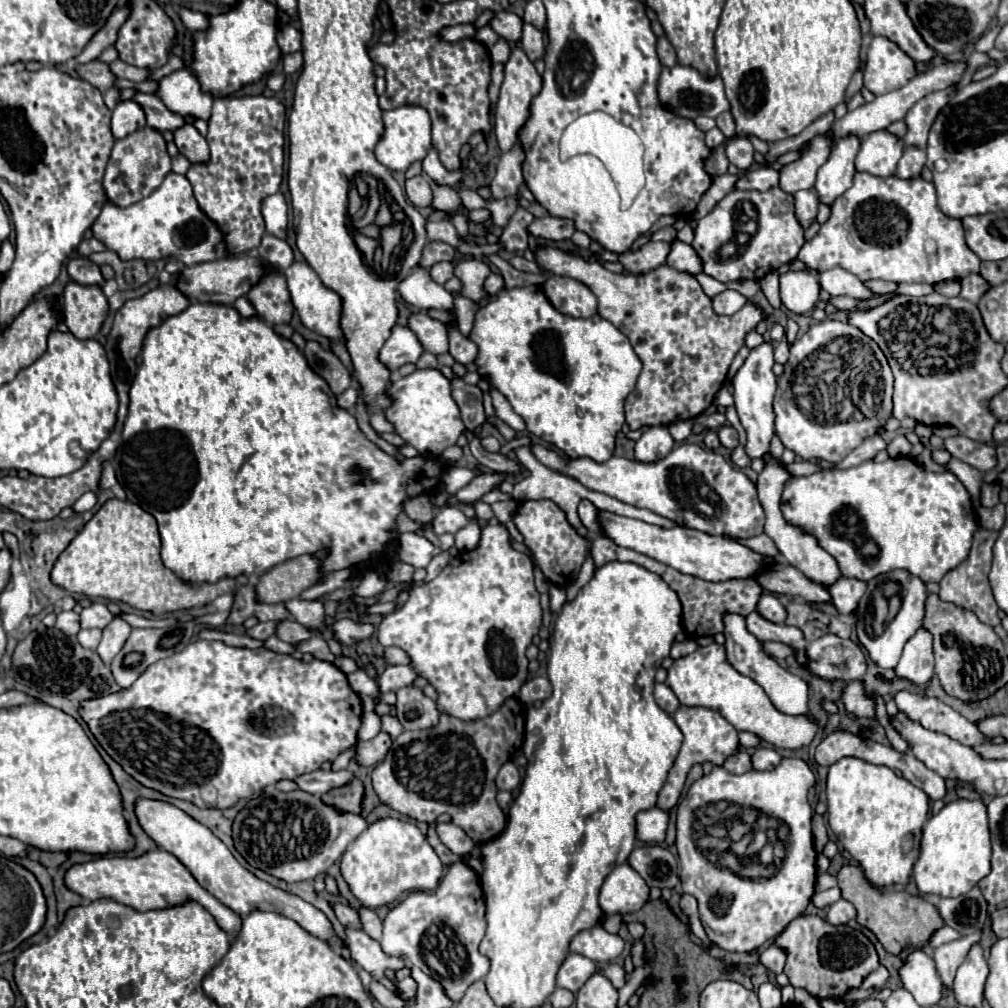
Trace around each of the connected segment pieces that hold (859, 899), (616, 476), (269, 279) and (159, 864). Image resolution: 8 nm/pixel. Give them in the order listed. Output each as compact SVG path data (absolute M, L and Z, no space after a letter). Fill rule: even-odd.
M852 864L842 866L836 878L838 878L838 888L842 890L842 898L852 902L858 910L856 916L858 924L872 930L878 942L892 954L900 954L906 946L922 948L928 942L930 934L944 924L932 902L924 900L922 896L912 896L904 890L876 890L864 878L858 866Z
M684 442L676 446L666 458L656 462L638 462L618 456L612 456L604 464L596 464L590 458L564 460L554 450L548 450L540 444L534 446L532 452L550 470L562 472L582 482L586 488L604 492L636 508L646 508L684 528L740 540L764 532L766 516L756 494L756 484L744 472L736 470L722 454L714 450L702 450L698 444Z
M268 270L258 284L254 284L246 296L250 304L256 308L258 316L264 318L270 326L286 324L292 318L294 306L290 302L290 292L286 290L284 274L276 270Z
M152 848L144 852L138 858L130 856L100 856L96 860L84 862L84 864L72 864L64 874L64 884L68 890L80 894L86 900L98 900L98 898L110 898L120 904L132 906L138 912L146 910L158 910L158 908L170 908L176 904L182 904L184 900L192 898L198 904L202 904L218 922L222 930L228 934L238 934L240 930L240 916L220 904L210 892L206 892L194 876L188 872L188 868L170 852L162 848Z

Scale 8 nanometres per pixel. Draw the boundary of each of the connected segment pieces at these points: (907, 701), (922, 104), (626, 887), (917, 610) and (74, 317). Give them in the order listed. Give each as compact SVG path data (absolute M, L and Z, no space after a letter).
M900 690L896 692L894 702L902 714L922 724L926 730L946 734L964 746L976 746L986 742L986 738L972 722L968 722L962 714L952 710L948 704L944 704L938 698Z
M952 84L950 88L942 90L942 92L932 92L930 96L924 96L922 100L918 100L906 114L904 122L908 124L908 134L904 136L906 146L918 146L918 148L926 148L926 140L928 140L928 132L938 116L938 112L950 102L950 96L954 94L956 84Z
M630 864L616 866L600 888L600 908L608 914L630 914L644 906L650 888Z
M906 570L886 572L886 576L876 576L868 582L866 594L858 604L858 638L880 668L896 668L904 644L922 626L926 596L926 584Z
M74 280L68 282L62 294L62 304L68 330L80 340L94 338L108 314L108 300L96 284L82 286Z

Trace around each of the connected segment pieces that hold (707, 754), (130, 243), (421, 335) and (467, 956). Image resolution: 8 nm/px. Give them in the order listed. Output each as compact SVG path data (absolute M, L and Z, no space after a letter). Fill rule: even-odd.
M680 706L678 712L674 712L674 722L678 724L678 728L682 730L684 734L684 742L682 742L682 748L680 748L680 754L668 774L668 780L664 784L664 788L660 790L660 796L658 796L658 808L662 810L670 810L672 806L676 806L678 798L680 798L680 792L684 788L684 782L686 782L686 774L690 770L692 764L696 762L706 762L710 760L712 764L716 766L722 766L722 762L726 760L726 756L734 754L740 744L738 744L738 732L736 728L726 720L722 718L716 710L710 710L710 708L700 708L700 706Z
M170 172L148 198L136 202L134 206L118 208L106 202L100 216L92 224L92 234L122 260L160 260L172 256L186 266L194 266L230 256L222 228L218 228L218 224L202 212L202 208L198 208L194 190L190 188L186 176L174 172Z
M418 312L418 314L412 314L412 318L408 320L408 326L416 332L424 350L436 356L448 352L448 328L440 320L434 320L428 314Z
M464 862L448 866L436 890L414 890L398 902L384 918L382 950L400 956L436 978L446 994L458 1002L466 988L484 978L490 960L480 954L478 944L486 932L486 900L478 874Z

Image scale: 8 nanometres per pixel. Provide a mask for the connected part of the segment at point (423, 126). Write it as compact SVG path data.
M406 104L402 108L388 110L382 114L382 120L384 120L386 132L374 150L378 162L382 162L390 170L406 172L412 162L426 158L426 152L432 148L432 120L422 106Z

